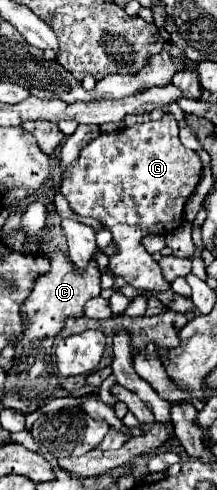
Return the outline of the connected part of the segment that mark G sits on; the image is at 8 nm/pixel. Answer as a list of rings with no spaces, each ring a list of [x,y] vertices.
[[[164,113],[158,121],[136,123],[114,135],[98,135],[90,141],[82,149],[78,163],[70,167],[60,193],[72,211],[82,217],[94,217],[112,231],[116,245],[116,253],[110,255],[112,273],[124,277],[136,289],[162,293],[170,289],[170,283],[140,241],[144,235],[166,235],[182,225],[184,205],[194,193],[200,173],[198,155],[178,139],[178,121],[172,113]]]

